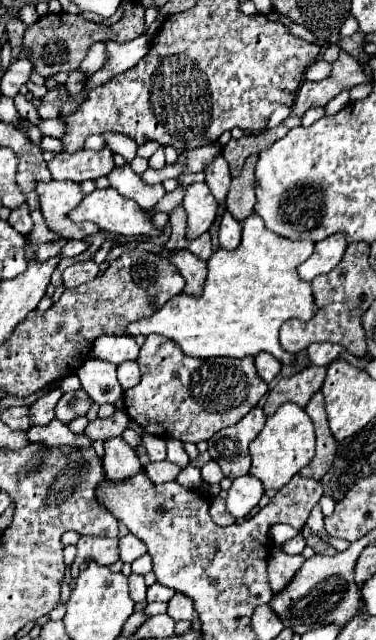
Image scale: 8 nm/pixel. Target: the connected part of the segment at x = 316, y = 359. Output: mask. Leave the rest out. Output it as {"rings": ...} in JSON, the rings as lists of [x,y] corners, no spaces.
{"rings":[[[313,343],[311,347],[307,347],[309,351],[309,359],[313,365],[329,365],[331,361],[335,361],[341,353],[343,353],[343,345],[337,343]]]}

